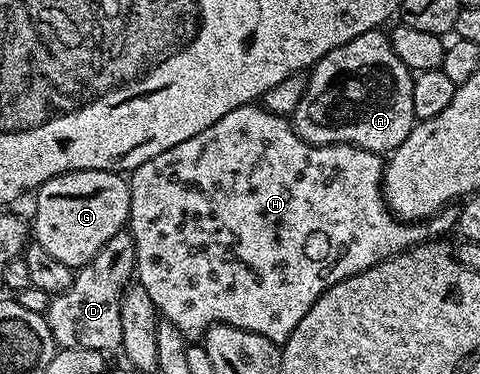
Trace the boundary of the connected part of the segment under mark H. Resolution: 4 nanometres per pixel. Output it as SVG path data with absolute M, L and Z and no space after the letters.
M261 103L245 104L220 118L220 122L212 122L208 130L200 130L196 138L188 138L188 142L180 142L180 146L172 146L172 150L164 150L164 154L156 154L144 166L129 173L130 186L130 219L128 231L134 235L138 266L136 280L148 290L148 298L158 308L159 317L166 319L187 338L205 337L207 328L215 324L236 326L240 330L248 330L252 334L260 334L281 345L290 337L292 330L300 326L300 318L312 310L312 306L336 282L344 282L380 262L393 256L399 256L409 248L425 244L431 240L445 237L445 232L454 232L459 209L447 206L437 216L429 217L425 222L403 222L397 219L386 205L386 197L382 195L382 173L384 160L379 153L369 152L353 144L310 144L298 136L293 123L285 116L272 114Z

